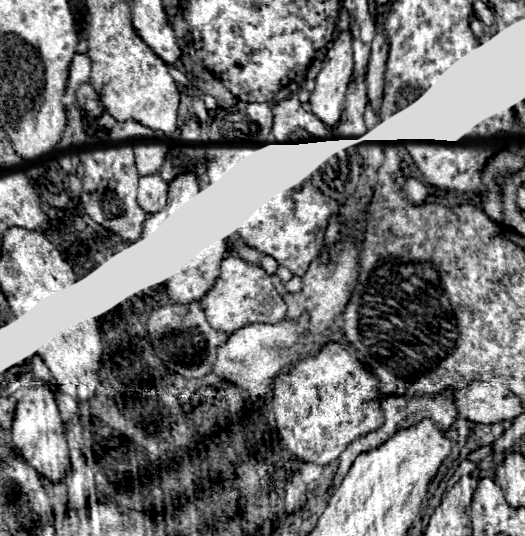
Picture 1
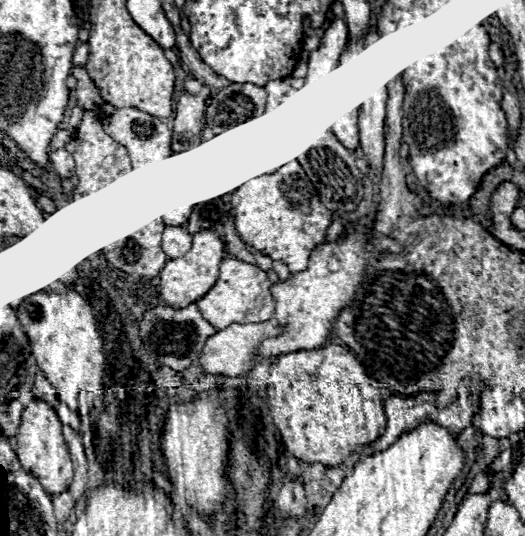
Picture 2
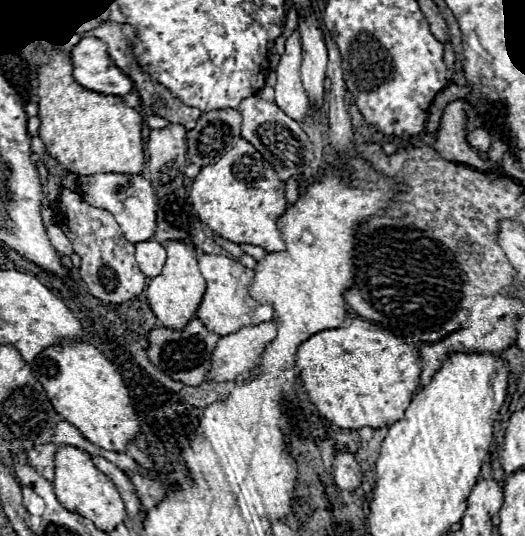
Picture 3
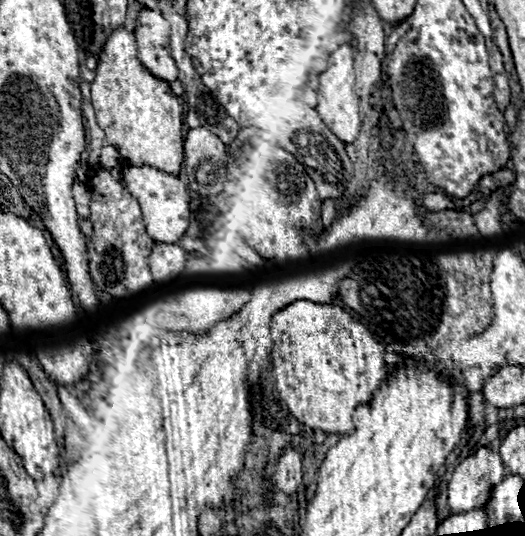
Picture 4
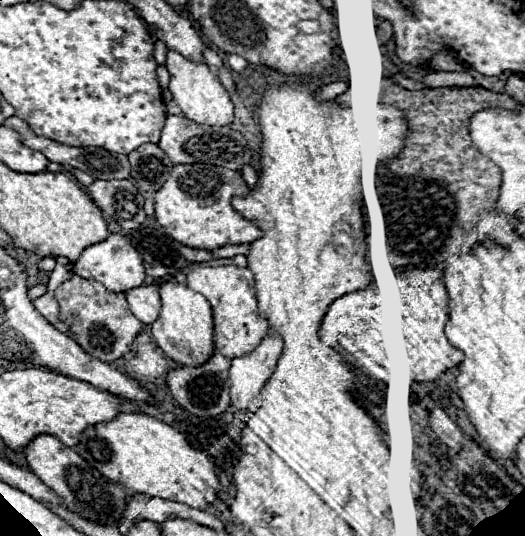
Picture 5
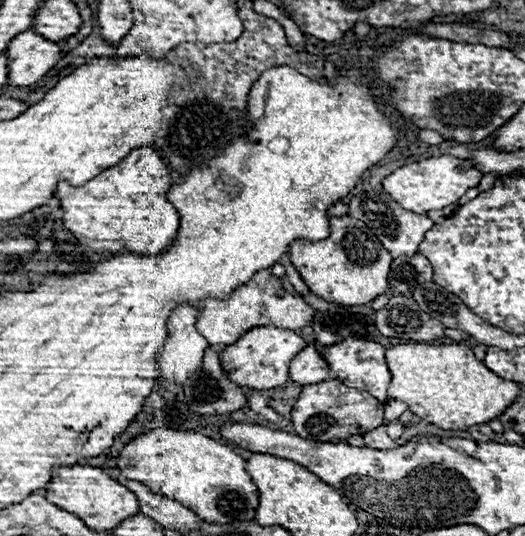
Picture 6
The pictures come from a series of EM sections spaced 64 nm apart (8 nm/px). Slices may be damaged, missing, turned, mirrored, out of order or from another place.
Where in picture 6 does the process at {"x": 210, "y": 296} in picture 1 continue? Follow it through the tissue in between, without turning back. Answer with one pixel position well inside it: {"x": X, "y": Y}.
{"x": 263, "y": 300}

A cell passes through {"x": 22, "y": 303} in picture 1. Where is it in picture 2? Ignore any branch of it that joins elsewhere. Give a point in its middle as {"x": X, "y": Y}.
{"x": 61, "y": 326}

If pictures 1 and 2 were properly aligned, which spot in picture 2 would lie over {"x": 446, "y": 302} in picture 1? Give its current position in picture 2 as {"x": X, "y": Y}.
{"x": 441, "y": 302}

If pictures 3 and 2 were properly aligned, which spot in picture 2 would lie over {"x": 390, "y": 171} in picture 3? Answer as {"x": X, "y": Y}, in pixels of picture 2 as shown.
{"x": 429, "y": 226}

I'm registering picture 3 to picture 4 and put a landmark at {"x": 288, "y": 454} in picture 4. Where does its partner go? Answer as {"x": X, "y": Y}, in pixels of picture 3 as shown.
{"x": 347, "y": 459}

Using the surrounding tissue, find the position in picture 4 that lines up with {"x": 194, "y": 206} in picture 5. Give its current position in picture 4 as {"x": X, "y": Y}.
{"x": 264, "y": 195}

